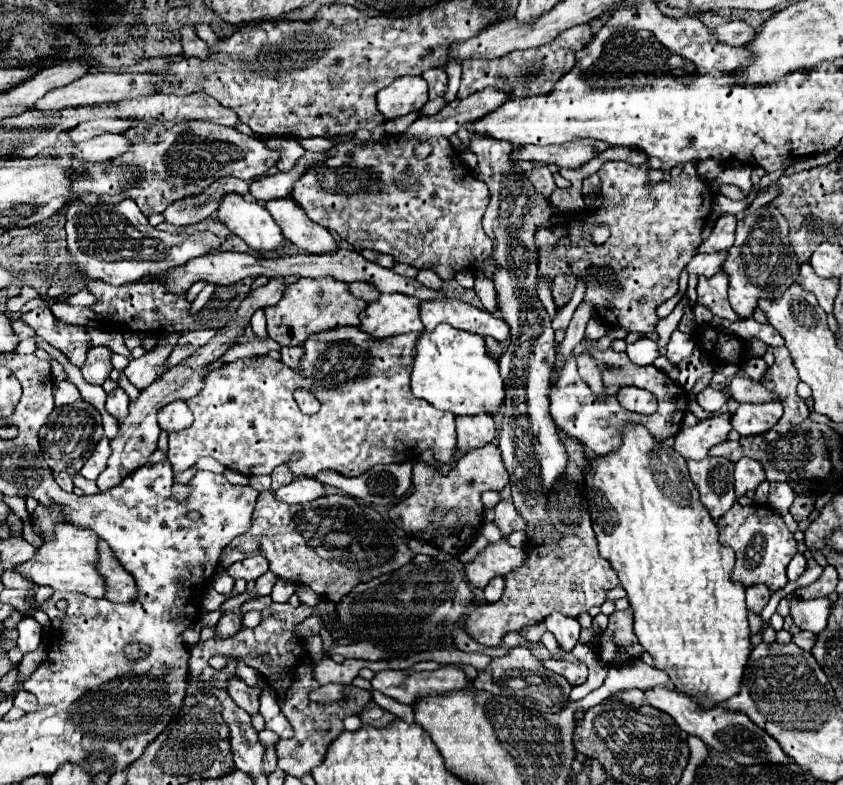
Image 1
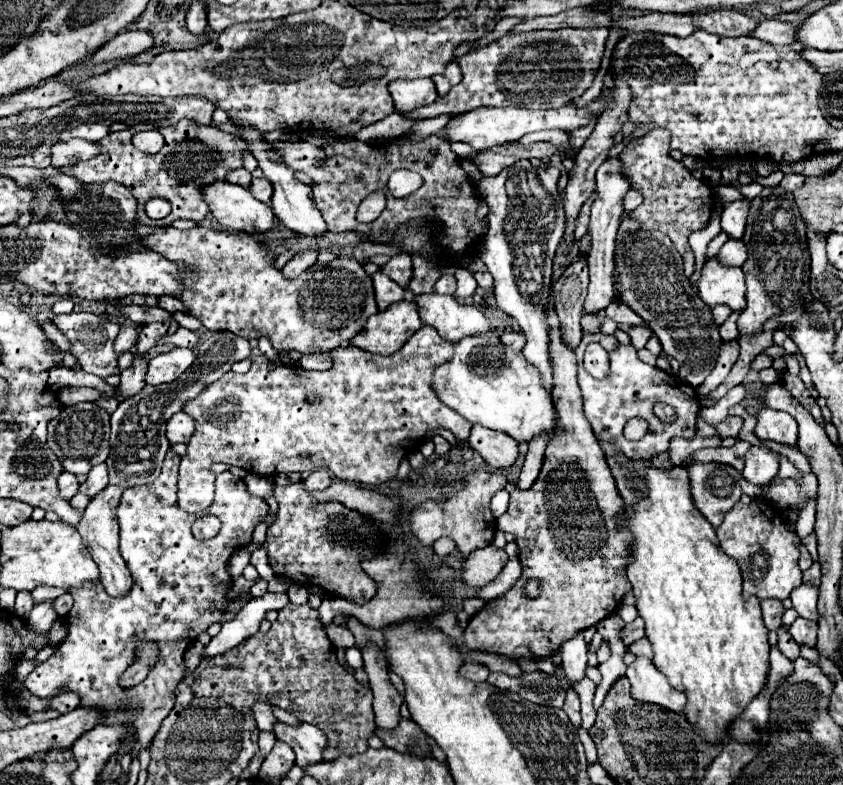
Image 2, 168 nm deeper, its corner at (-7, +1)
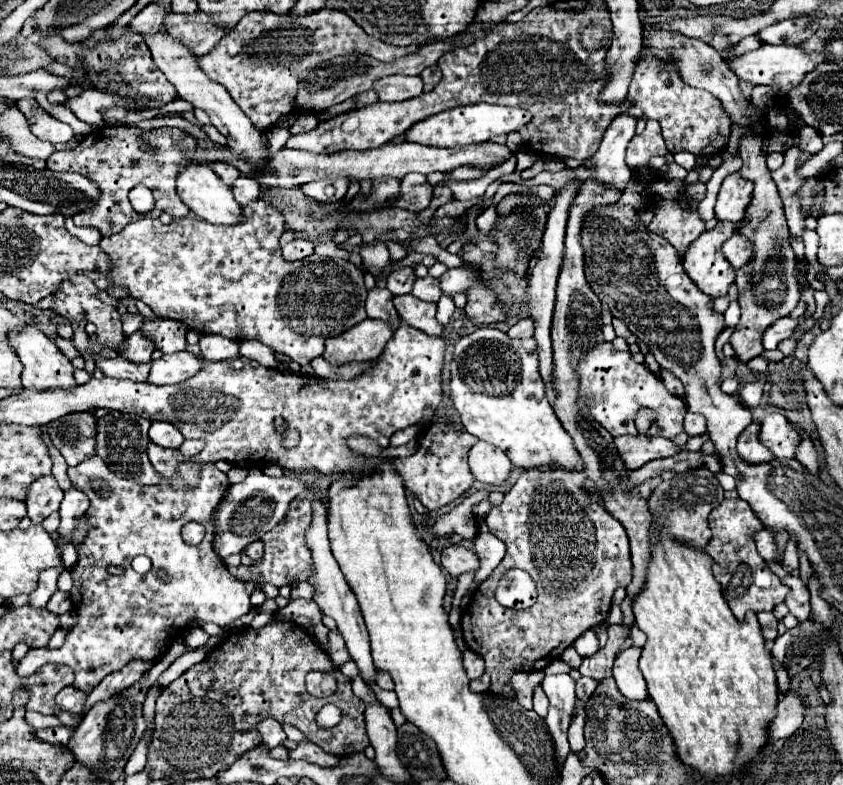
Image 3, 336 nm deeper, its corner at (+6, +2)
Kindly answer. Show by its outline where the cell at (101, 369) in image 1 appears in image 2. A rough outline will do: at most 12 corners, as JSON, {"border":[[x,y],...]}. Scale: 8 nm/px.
{"border":[[134,322],[120,326],[114,340],[118,356],[136,344],[138,330]]}

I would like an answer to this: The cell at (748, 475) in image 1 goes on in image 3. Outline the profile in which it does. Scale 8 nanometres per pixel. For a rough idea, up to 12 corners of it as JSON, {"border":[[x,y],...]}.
{"border":[[759,421],[739,435],[737,451],[747,463],[773,459],[759,443]]}

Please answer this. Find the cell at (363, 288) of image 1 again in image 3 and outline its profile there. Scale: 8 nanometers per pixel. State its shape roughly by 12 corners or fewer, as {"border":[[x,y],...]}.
{"border":[[371,289],[367,317],[391,321],[399,327],[389,289]]}

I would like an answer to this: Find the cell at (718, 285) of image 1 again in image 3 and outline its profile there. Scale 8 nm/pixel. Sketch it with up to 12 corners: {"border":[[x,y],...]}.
{"border":[[717,223],[683,255],[709,297],[727,295],[735,269],[721,247],[743,223]]}

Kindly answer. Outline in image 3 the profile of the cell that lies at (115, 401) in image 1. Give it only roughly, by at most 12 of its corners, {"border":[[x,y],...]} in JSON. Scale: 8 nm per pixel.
{"border":[[139,329],[127,337],[123,357],[151,361],[155,343]]}

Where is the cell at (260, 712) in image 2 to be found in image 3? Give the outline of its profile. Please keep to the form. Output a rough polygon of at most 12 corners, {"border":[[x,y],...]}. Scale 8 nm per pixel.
{"border":[[263,719],[257,725],[269,749],[285,741],[279,721]]}

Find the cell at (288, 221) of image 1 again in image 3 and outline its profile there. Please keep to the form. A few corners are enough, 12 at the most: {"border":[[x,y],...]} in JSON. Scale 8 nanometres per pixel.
{"border":[[147,35],[179,97],[201,107],[235,153],[265,165],[269,147],[223,85],[179,39]]}

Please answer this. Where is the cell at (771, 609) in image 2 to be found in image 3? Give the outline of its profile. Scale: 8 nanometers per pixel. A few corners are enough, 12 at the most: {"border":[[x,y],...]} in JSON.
{"border":[[763,611],[757,615],[763,637],[775,641],[777,619]]}

